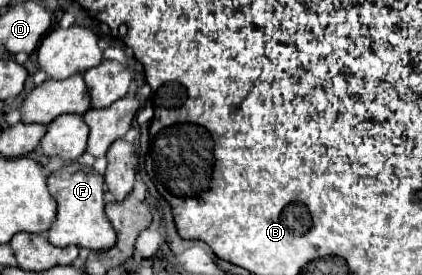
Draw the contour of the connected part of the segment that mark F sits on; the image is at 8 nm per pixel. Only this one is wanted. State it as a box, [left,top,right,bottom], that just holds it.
[47,165,115,249]

